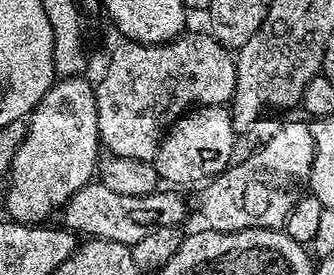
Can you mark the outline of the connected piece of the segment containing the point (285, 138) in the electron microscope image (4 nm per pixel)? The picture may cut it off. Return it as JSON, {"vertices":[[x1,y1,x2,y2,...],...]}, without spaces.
{"vertices":[[284,120,268,144,256,153,246,154,239,159,243,161,236,160,228,165,218,177,210,178,202,186,204,189,199,197,199,213,203,216,202,224,206,228,214,229,216,233,240,233,246,229,282,230,286,226,287,216,307,189,309,171,313,171,313,135,310,124,303,121]]}

